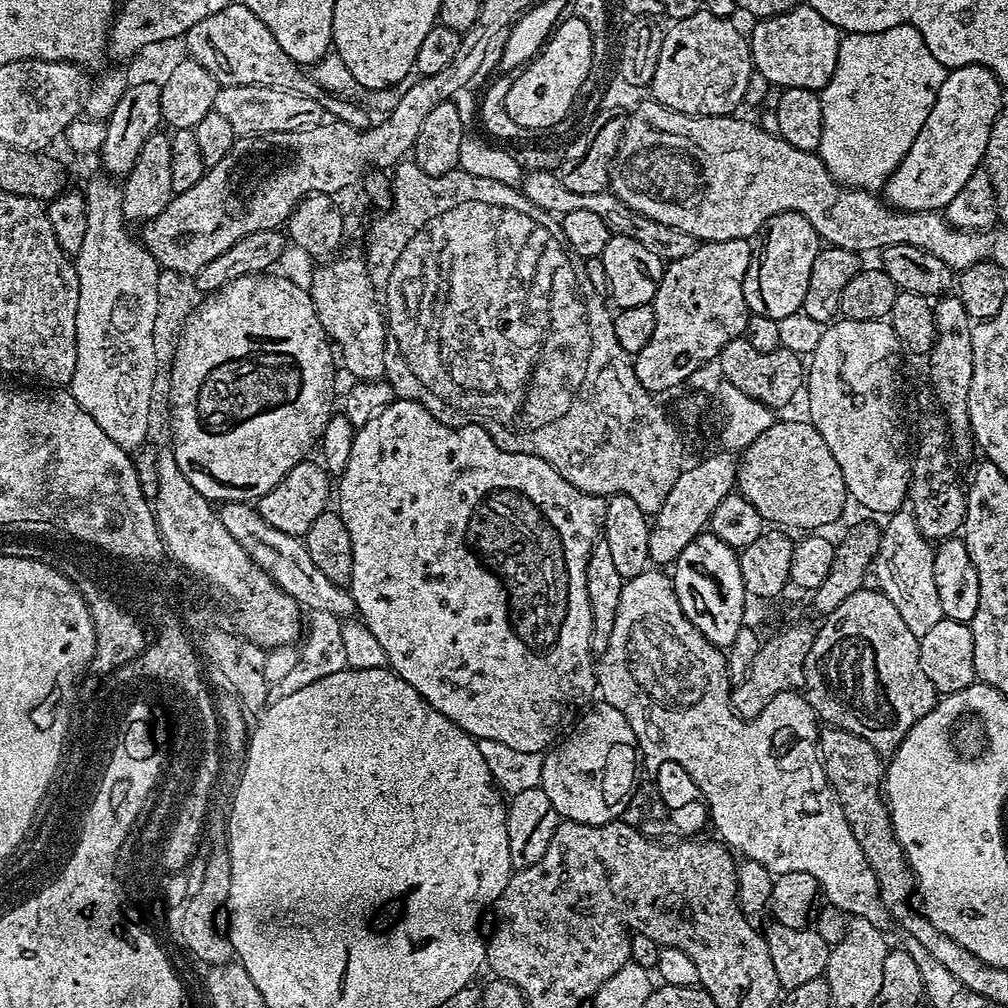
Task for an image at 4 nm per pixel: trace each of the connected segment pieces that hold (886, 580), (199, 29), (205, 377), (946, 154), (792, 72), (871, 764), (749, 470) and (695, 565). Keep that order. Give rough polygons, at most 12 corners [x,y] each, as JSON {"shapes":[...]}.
{"shapes":[[[911,511],[882,524],[875,587],[910,634],[944,619],[934,544]],[[242,2],[183,36],[217,85],[305,93],[363,131],[365,107],[329,92]],[[255,272],[176,356],[185,480],[256,502],[334,415],[311,291]],[[951,69],[882,187],[940,212],[981,167],[1002,85]],[[807,2],[760,18],[752,67],[777,89],[820,92],[842,39]],[[819,729],[828,784],[884,906],[916,888],[882,799],[886,764],[866,738]],[[808,418],[777,419],[738,460],[769,525],[824,530],[850,504]],[[705,530],[678,554],[689,622],[728,649],[746,624],[737,549]]]}

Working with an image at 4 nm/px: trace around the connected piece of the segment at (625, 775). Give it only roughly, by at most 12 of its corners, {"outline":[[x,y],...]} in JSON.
{"outline":[[593,703],[547,749],[557,817],[619,820],[638,784],[622,710]]}

